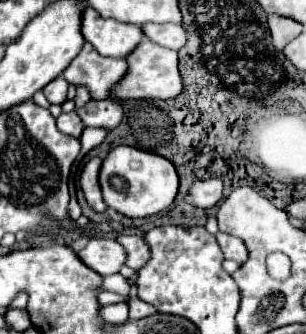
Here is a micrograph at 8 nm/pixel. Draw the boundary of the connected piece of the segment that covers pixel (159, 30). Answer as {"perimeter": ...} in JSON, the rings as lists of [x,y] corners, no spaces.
{"perimeter":[[[143,24],[141,30],[145,38],[159,46],[171,50],[179,50],[181,46],[185,46],[185,30],[179,24]]]}

